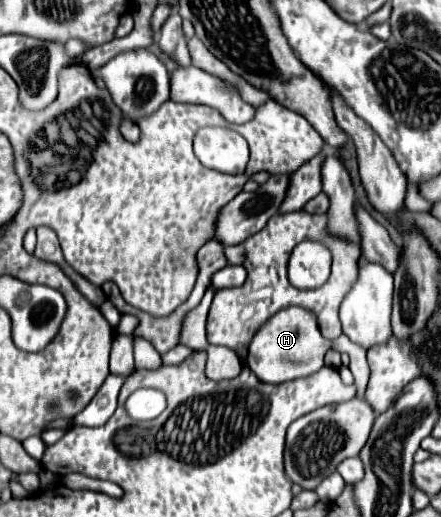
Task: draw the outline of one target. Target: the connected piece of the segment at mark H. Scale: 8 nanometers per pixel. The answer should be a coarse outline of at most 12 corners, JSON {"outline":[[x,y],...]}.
{"outline":[[287,306],[249,342],[247,366],[281,384],[321,370],[335,340]]}

